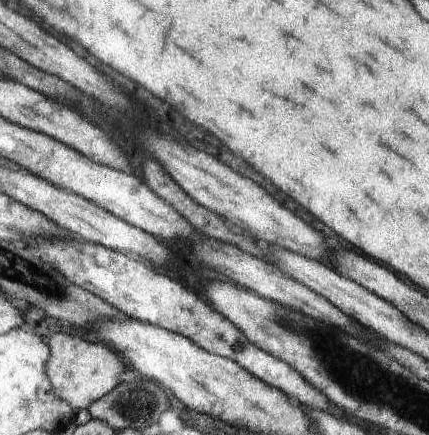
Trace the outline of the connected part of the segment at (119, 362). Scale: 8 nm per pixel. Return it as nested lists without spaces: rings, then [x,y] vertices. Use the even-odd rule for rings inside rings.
[[[62,331],[58,335],[54,335],[54,339],[50,339],[54,357],[51,357],[49,362],[49,374],[51,375],[52,383],[55,385],[55,390],[61,399],[68,400],[77,411],[80,409],[90,409],[94,403],[111,394],[121,383],[120,377],[126,371],[127,361],[124,357],[106,345],[104,341],[86,341],[80,335],[72,335],[68,331]]]

